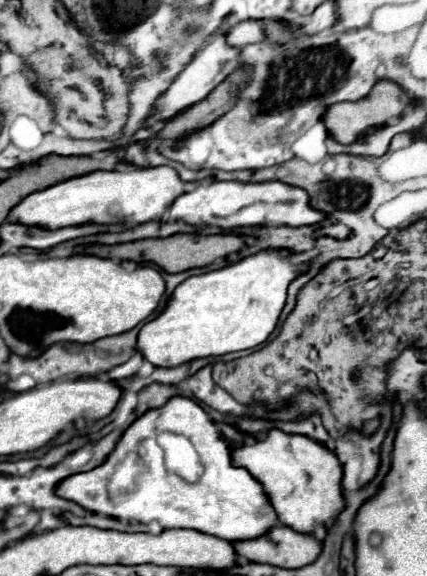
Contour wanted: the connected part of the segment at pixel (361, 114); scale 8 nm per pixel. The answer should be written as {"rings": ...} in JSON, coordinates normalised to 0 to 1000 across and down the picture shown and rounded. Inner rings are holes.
{"rings":[[[888,139],[850,174],[841,174],[841,177],[789,177],[789,181],[770,184],[770,191],[756,201],[756,215],[785,243],[794,243],[799,250],[822,250],[822,247],[831,247],[831,240],[841,233],[850,233],[869,222],[897,219],[902,212],[911,212],[920,205],[934,205],[934,198],[958,181],[963,181],[963,170],[925,142]]]}

